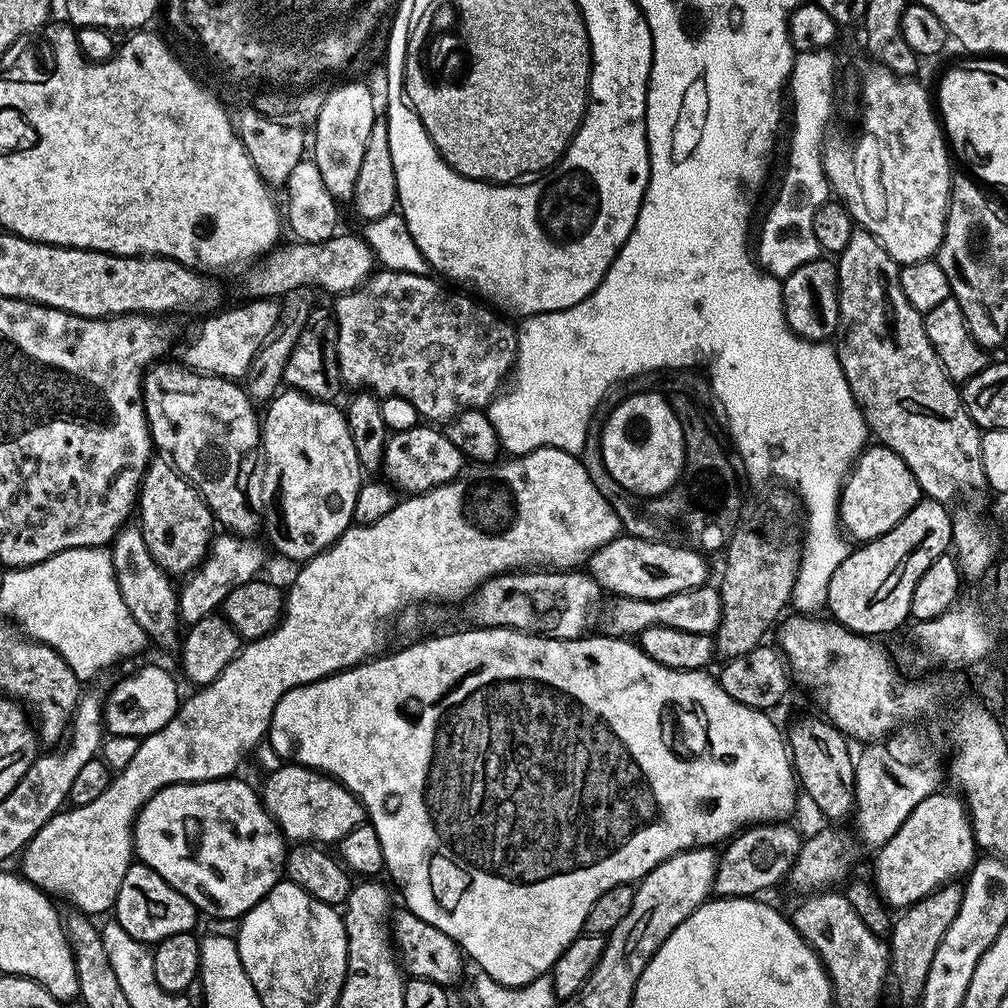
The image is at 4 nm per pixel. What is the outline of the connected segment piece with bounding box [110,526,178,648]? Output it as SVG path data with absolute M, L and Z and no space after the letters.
M125 526L116 533L110 545L112 553L112 569L118 582L118 590L122 594L122 602L126 602L126 610L134 614L134 622L142 626L145 637L162 647L168 648L178 640L178 592L168 574L163 572L154 562L150 550L146 550L146 542L142 542L139 527Z

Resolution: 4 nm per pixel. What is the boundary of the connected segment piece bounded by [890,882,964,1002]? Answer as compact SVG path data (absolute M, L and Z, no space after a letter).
M963 883L945 884L895 917L890 933L890 972L893 977L898 976L904 999L919 1001L926 974L930 974L930 962L934 962L934 950L938 950L942 934L946 934L950 922L954 922L954 914L958 914L963 893Z

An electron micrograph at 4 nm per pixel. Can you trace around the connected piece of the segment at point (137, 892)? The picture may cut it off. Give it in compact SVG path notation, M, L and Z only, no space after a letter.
M139 862L128 867L114 905L114 920L122 926L122 930L126 930L126 934L130 934L130 938L154 946L158 941L170 938L170 934L193 931L197 927L196 916L197 908L154 869Z

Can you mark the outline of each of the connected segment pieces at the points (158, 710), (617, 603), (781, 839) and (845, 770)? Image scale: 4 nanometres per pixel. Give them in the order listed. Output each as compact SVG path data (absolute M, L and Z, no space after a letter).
M140 668L133 676L120 680L112 688L108 700L103 701L102 711L107 731L113 736L139 736L141 738L154 734L152 728L162 730L164 720L176 716L176 680L164 668Z
M705 586L694 590L682 590L682 594L670 594L657 600L615 597L612 609L604 616L603 631L617 638L636 638L650 626L670 626L674 630L687 630L690 634L712 636L722 618L722 598L719 587Z
M776 822L771 826L752 826L747 830L731 837L727 841L725 850L719 855L718 865L716 868L716 883L714 892L720 898L756 898L767 888L772 888L780 879L787 877L791 873L792 865L800 856L802 847L802 835L796 828L791 828L791 823Z
M808 716L805 720L798 721L792 736L790 732L790 751L794 767L803 791L804 788L808 791L808 796L816 803L817 810L828 820L844 820L851 813L853 815L856 807L856 761L854 752L848 749L849 737L845 736L839 728L834 727L831 720L817 716Z

